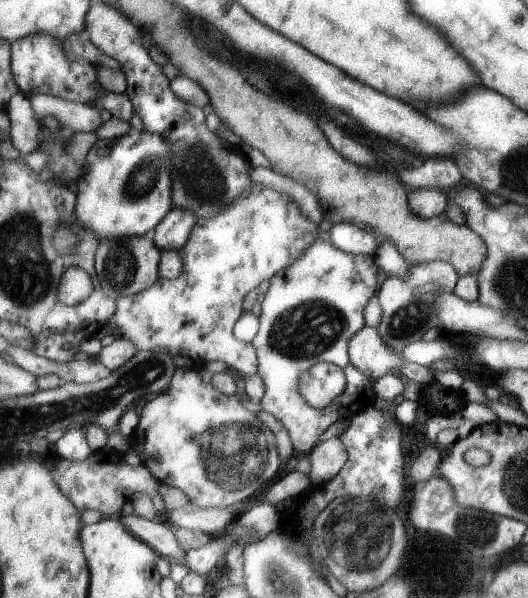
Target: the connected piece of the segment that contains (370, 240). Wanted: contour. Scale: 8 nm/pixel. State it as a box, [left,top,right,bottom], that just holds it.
[330,223,381,255]

